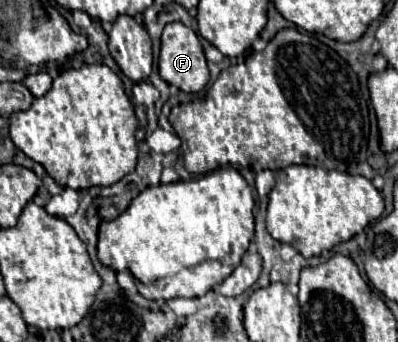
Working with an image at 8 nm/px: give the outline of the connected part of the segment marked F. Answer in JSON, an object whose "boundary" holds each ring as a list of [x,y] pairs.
{"boundary":[[[170,22],[170,26],[162,32],[162,48],[158,58],[158,72],[160,78],[168,84],[174,84],[176,88],[184,92],[200,92],[208,84],[208,66],[202,44],[196,36],[196,32],[188,26],[182,26],[182,22]]]}

